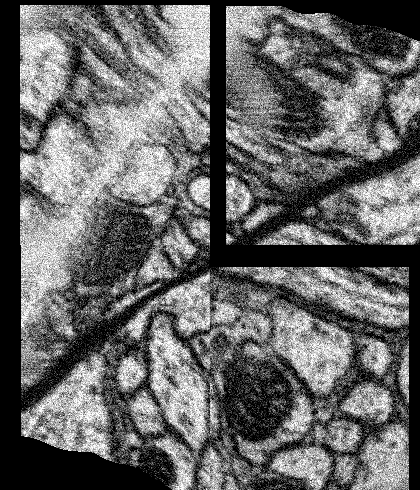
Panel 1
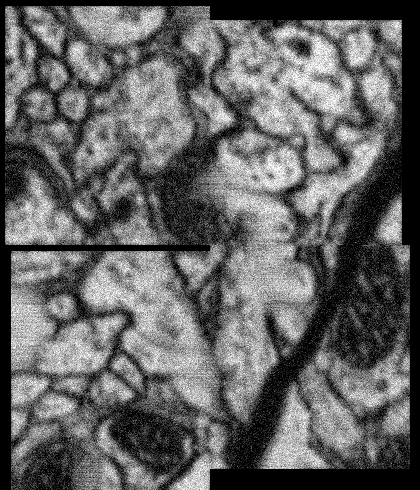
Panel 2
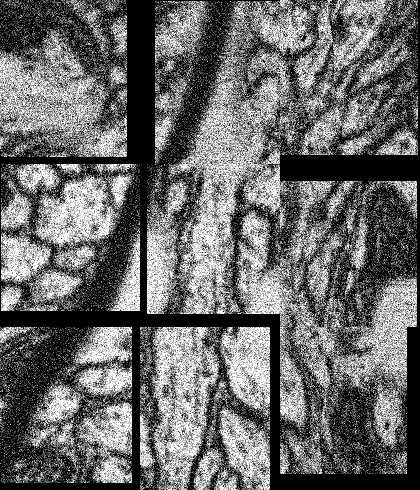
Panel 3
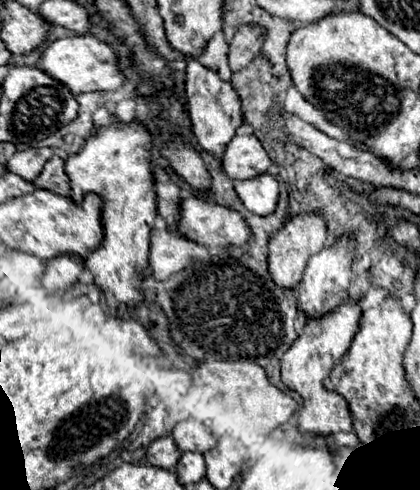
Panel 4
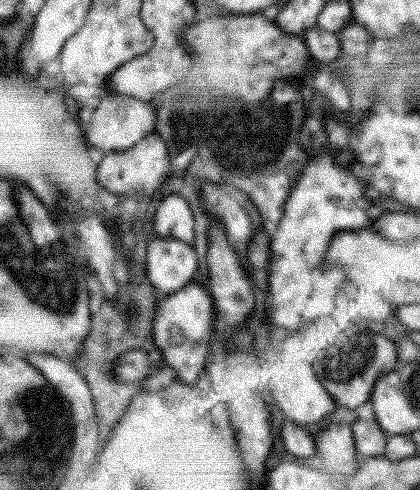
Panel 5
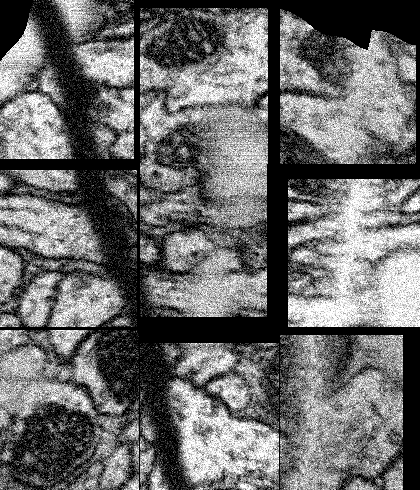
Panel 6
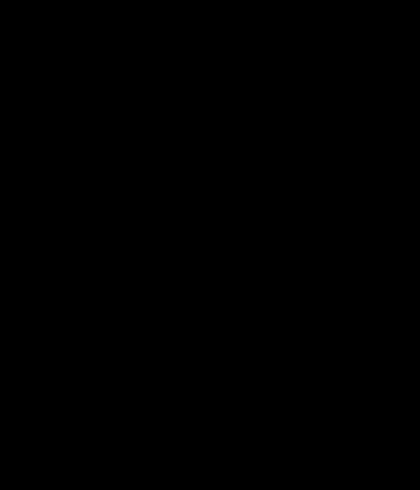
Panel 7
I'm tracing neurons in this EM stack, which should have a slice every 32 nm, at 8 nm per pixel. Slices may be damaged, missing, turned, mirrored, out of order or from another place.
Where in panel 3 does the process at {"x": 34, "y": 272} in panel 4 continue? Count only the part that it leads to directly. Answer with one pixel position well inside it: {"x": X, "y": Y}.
{"x": 36, "y": 174}

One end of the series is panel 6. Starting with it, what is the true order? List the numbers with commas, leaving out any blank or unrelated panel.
6, 3, 2, 1, 5, 4

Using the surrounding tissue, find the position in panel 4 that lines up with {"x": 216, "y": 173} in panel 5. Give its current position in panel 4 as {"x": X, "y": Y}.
{"x": 232, "y": 253}

